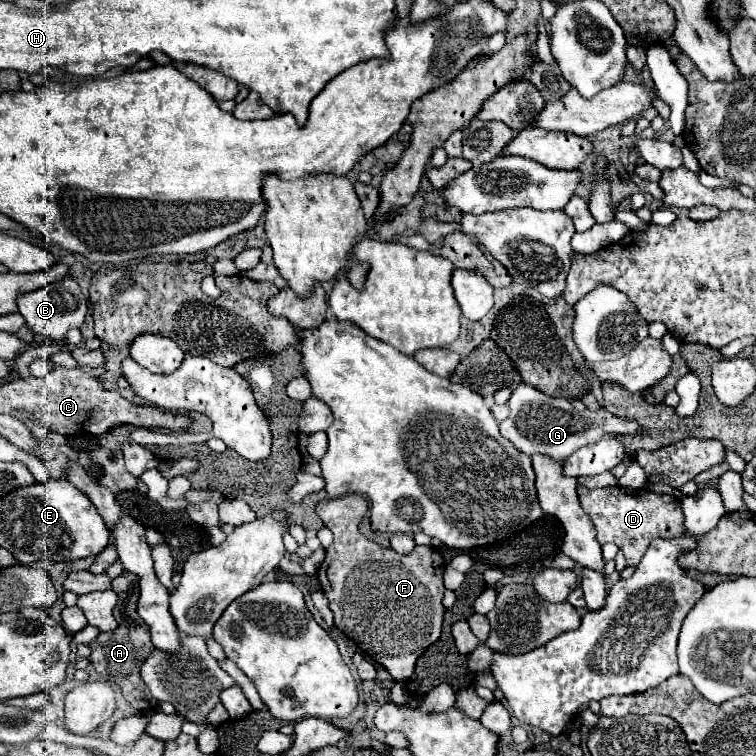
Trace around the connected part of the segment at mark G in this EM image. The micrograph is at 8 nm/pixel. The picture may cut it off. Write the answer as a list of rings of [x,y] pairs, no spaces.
[[[519,384],[513,390],[509,398],[509,408],[511,408],[509,418],[499,424],[501,436],[507,438],[519,452],[525,452],[527,456],[543,454],[557,462],[565,460],[571,452],[575,452],[581,446],[599,442],[603,438],[613,438],[617,434],[637,434],[639,432],[639,426],[633,420],[617,418],[603,408],[595,412],[591,410],[577,412],[567,398],[547,396],[529,384]]]

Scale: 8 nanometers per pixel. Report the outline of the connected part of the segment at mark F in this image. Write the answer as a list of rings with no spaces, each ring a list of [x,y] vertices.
[[[345,494],[341,498],[321,500],[315,508],[323,524],[333,532],[333,544],[325,548],[325,560],[317,570],[317,578],[323,586],[323,592],[329,598],[329,608],[335,614],[335,626],[347,634],[367,656],[381,664],[395,682],[407,682],[413,674],[417,658],[441,636],[445,608],[441,604],[445,586],[443,586],[443,558],[433,546],[415,546],[407,556],[397,554],[391,548],[383,548],[367,540],[359,532],[359,522],[367,512],[367,500],[357,494]]]

